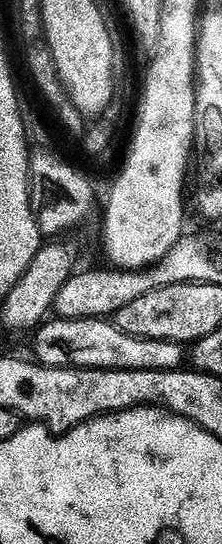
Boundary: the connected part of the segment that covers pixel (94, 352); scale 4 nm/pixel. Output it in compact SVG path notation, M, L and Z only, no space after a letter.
M53 318L33 334L34 359L43 366L63 369L147 370L151 364L149 339L126 334L108 319Z

